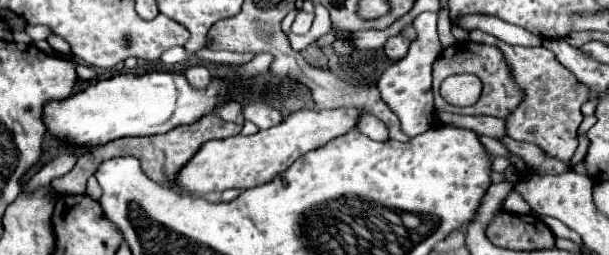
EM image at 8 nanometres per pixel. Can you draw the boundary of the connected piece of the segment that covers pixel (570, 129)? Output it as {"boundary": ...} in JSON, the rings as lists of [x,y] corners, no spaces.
{"boundary":[[[470,31],[470,39],[474,43],[486,43],[486,45],[498,47],[504,55],[504,61],[510,67],[512,79],[524,93],[522,103],[506,117],[506,135],[516,141],[538,145],[548,157],[556,157],[562,163],[566,163],[568,169],[588,175],[588,171],[584,169],[586,167],[584,161],[580,161],[576,165],[572,165],[570,161],[572,161],[572,155],[578,145],[576,131],[582,123],[580,107],[588,101],[590,87],[580,83],[568,69],[564,69],[556,61],[554,53],[544,47],[512,47],[482,31]]]}

